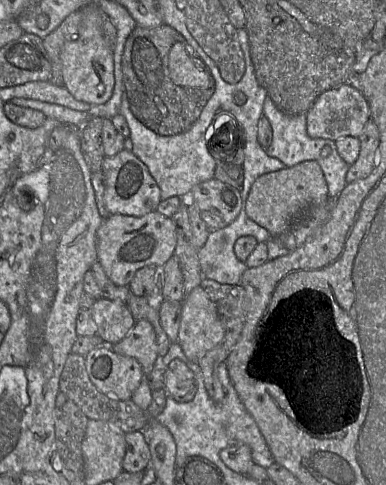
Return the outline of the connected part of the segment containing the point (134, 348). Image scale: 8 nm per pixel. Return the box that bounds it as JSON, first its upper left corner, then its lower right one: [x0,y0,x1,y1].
[108,319,159,376]

